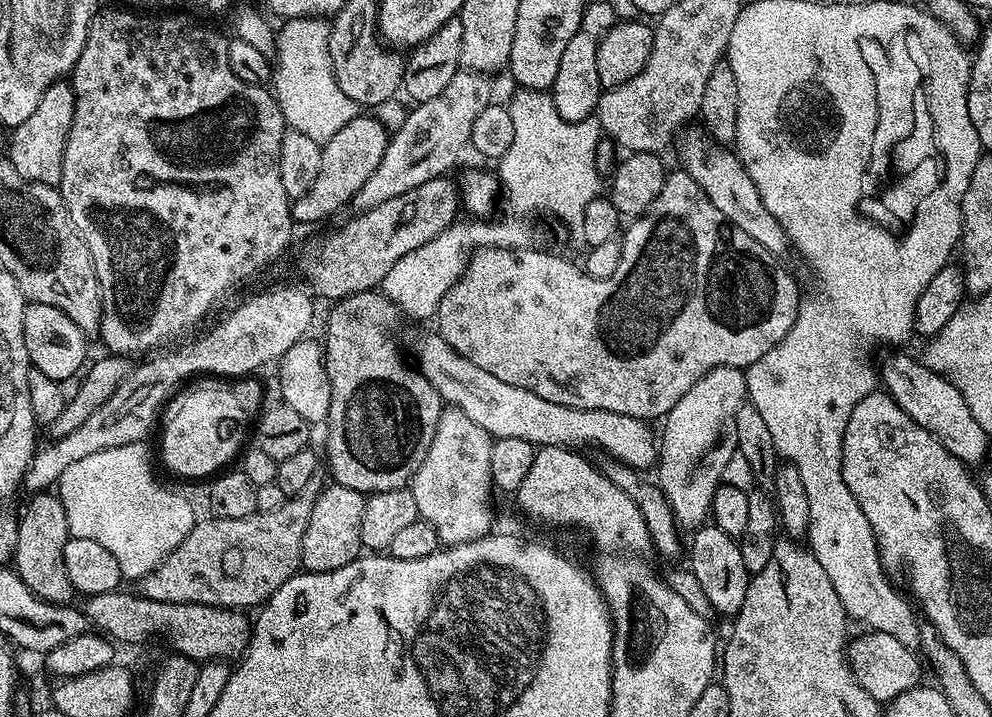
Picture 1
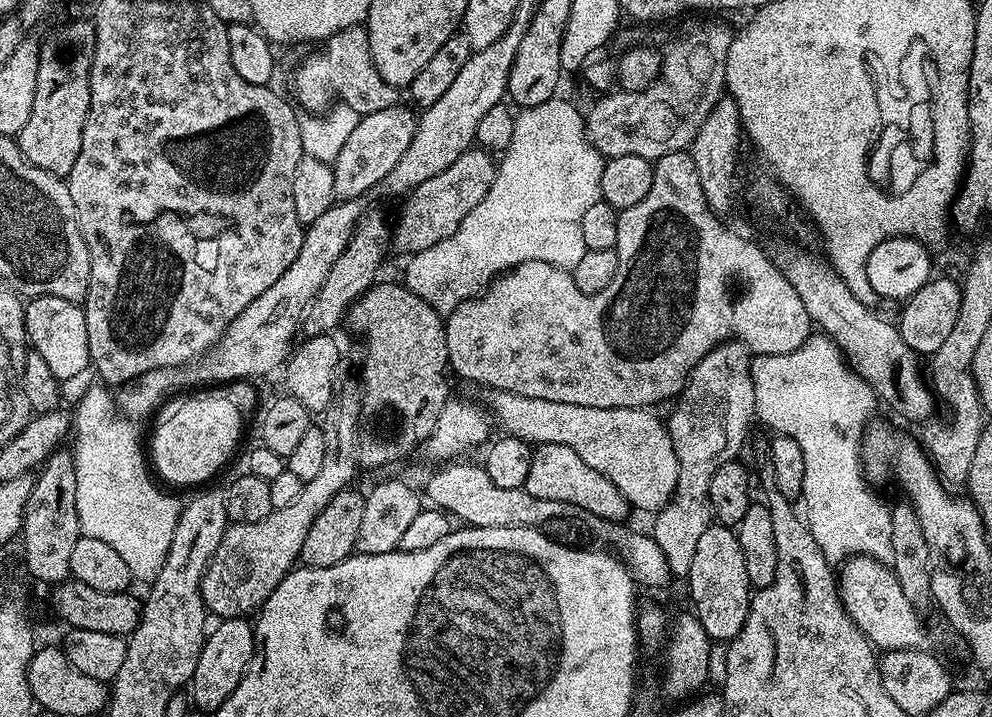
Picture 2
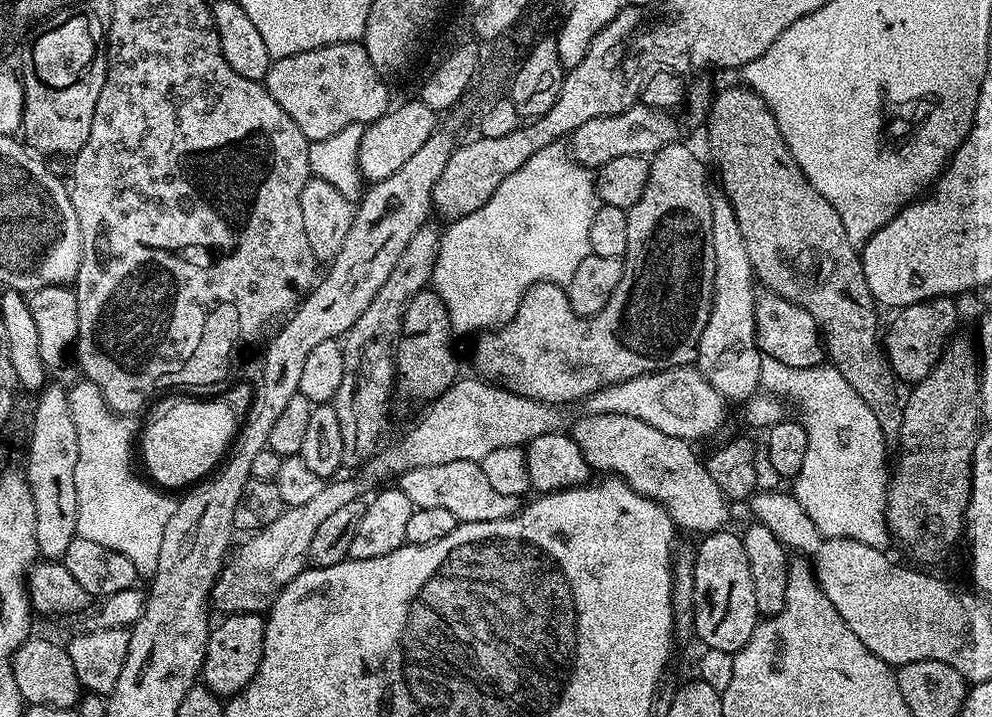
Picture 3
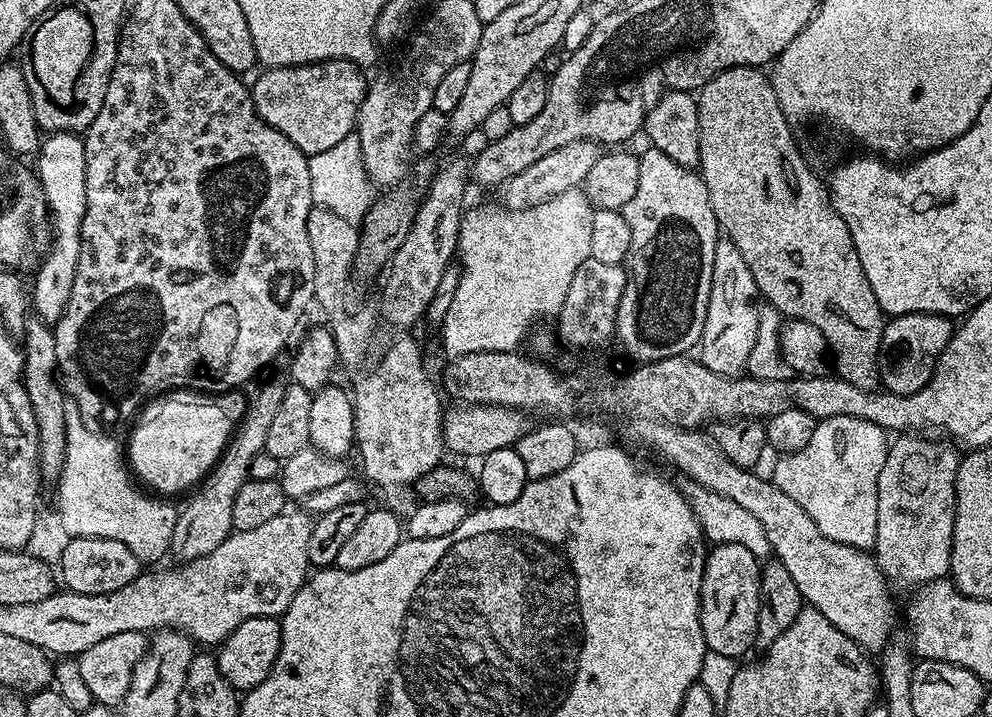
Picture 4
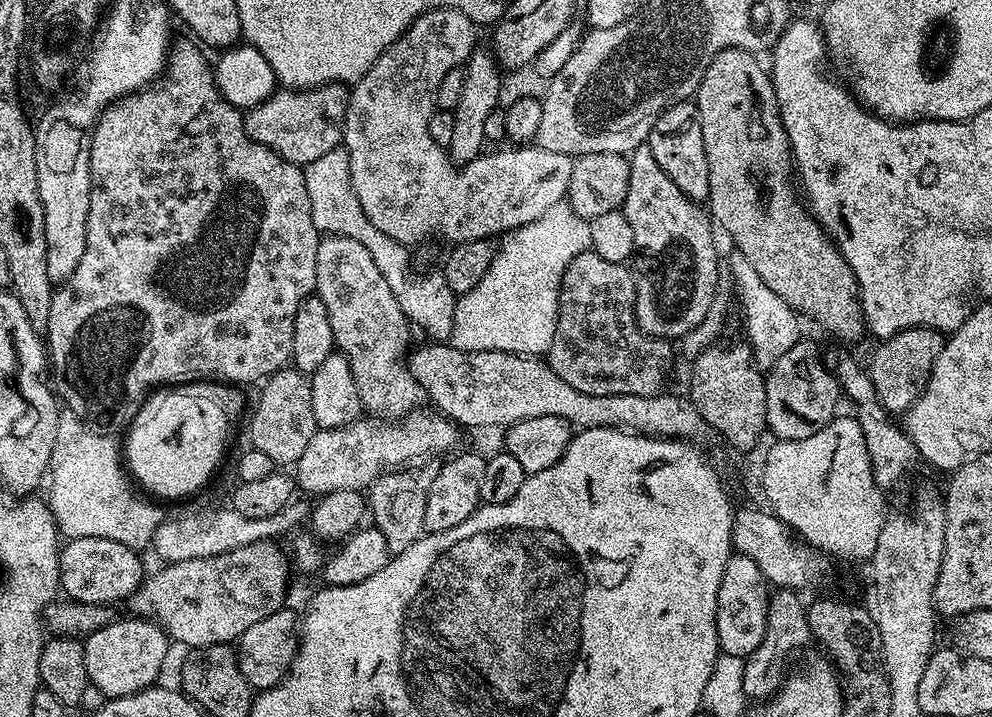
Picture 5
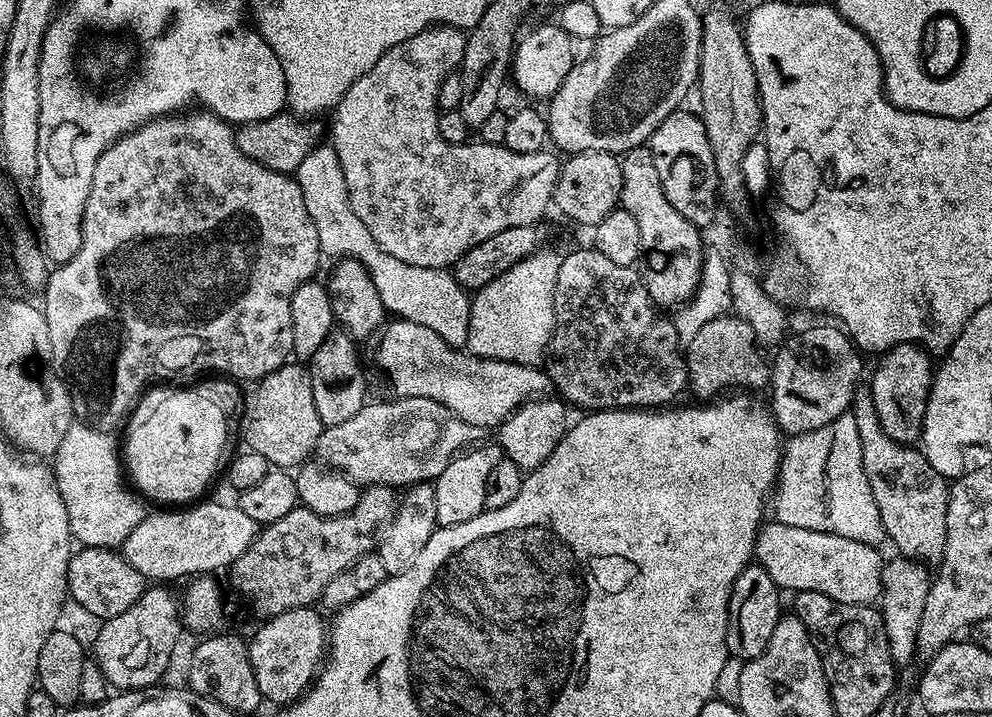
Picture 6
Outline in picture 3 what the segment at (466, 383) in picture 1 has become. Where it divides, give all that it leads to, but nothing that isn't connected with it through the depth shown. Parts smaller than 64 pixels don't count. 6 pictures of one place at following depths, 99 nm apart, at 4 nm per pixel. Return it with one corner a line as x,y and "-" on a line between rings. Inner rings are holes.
584,414
581,415
581,420
576,425
573,423
570,428
570,435
574,442
578,442
578,446
582,450
582,454
586,458
589,469
600,471
600,474
611,474
613,476
619,476
620,479
625,480
629,486
633,488
638,494
642,494
646,498
650,498
655,504
661,504
669,514
672,515
672,519
677,529
684,530
686,528
690,532
700,532
699,534
707,534
709,532
719,532
725,527
724,524
728,520
728,507
730,507
730,501
728,497
722,494
722,490
718,486
718,482
714,482
714,478
710,478
708,473
708,465
703,459
700,460
696,457
696,452
691,443
687,440
679,440
674,438
670,434
664,434
662,430
656,430
654,426
650,426
650,422
642,422
642,418
632,418
626,414
594,414
593,416

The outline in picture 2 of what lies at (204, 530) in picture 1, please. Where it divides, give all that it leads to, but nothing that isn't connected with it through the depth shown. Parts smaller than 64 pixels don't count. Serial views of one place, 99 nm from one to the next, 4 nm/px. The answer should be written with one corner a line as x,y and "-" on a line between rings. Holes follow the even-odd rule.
341,379
336,385
336,393
332,396
330,406
322,413
322,427
324,436
327,438
327,452
318,478
310,478
304,481
304,488
298,494
290,506
273,508
266,518
258,518
258,522
246,522
245,524
229,523
222,534
222,542
218,542
218,550
212,556
212,561
206,566
204,577
200,583
200,593
204,599
205,609
212,612
220,620
234,620
237,618
248,618
266,602
266,598
286,578
286,574
297,567
302,550
302,542
306,542
306,534
318,518
322,510
326,510
326,502
334,498
343,488
349,487
353,483
352,479
356,476
356,468
361,467
360,462
360,416
362,417
362,384
359,379

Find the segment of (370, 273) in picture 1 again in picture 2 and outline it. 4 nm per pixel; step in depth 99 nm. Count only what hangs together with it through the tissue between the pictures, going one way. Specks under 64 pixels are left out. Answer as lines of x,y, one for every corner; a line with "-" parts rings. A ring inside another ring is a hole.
473,146
462,153
451,166
446,166
442,174
434,174
434,178
422,182
422,186
413,188
403,201
405,204
400,208
400,217
394,220
391,247
411,254
430,250
430,246
442,242
442,238
450,238
454,230
462,226
462,218
466,218
466,214
470,214
470,210
474,210
474,206
478,206
478,202
486,198
486,190
490,190
496,177
496,165
493,153

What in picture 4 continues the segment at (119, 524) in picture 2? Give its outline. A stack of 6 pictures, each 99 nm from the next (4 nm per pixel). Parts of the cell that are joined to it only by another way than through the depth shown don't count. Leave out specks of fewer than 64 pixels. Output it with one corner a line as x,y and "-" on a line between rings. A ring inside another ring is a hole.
66,399
66,458
58,481
60,489
56,492
60,524
69,537
97,536
122,542
122,546
130,546
141,562
152,566
155,560
169,555
178,512
175,507
163,504
160,501
163,499
143,496
132,485
125,453
116,443
113,437
90,430
82,422
75,401

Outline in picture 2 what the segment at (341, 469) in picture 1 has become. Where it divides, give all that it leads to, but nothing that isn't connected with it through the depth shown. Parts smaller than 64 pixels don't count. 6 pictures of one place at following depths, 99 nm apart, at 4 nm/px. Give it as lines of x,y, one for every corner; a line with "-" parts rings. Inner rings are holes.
377,282
371,288
367,288
357,300
348,307
346,313
347,323
352,323
352,328
358,335
364,339
364,376
362,375
362,408
365,413
372,412
372,416
376,420
392,420
388,424
388,428
384,424
380,424
376,428
376,432
365,431
360,437
360,462
366,469
368,468
384,468
387,464
396,464
399,460
404,460
412,451
417,451
418,446
423,445
426,438
430,438
430,430
434,430
434,426
438,423
438,414
442,414
442,406
446,406
446,402
450,399
448,392
448,376
450,377
450,365
448,363
448,351
446,350
446,338
444,337
444,320
441,313
434,310
434,306
430,306
430,302
422,302
422,298
418,298
418,294
411,292
403,283
383,284

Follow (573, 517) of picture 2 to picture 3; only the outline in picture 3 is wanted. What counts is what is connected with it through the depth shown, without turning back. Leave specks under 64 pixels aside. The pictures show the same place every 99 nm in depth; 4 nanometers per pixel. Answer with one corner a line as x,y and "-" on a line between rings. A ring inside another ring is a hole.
475,460
466,462
442,462
442,466
418,466
414,470
406,470
398,477
398,487
406,498
410,498
413,508
422,510
450,510
457,522
498,522
502,518
515,516
522,507
522,500
519,496
501,494
494,490
494,486
487,480
486,474
482,474
479,463

